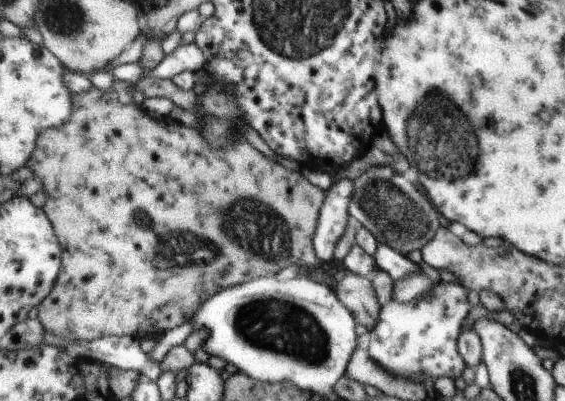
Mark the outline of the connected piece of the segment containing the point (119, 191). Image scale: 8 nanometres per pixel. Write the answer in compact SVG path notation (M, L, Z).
M116 79L107 91L92 87L88 92L72 94L72 117L60 128L46 130L46 134L38 138L38 154L33 154L26 162L35 177L41 180L41 190L48 194L43 208L56 227L63 250L61 274L53 292L41 302L38 317L46 331L71 341L94 341L102 337L126 335L140 340L161 335L176 326L182 326L184 322L192 321L202 304L228 287L248 282L252 278L273 276L292 264L299 267L316 267L321 264L314 250L314 232L320 208L326 198L325 191L310 184L308 178L300 172L291 171L280 162L272 162L243 138L237 137L230 145L220 149L211 147L197 128L184 126L171 117L152 118L141 105L134 102L134 90L134 83Z

